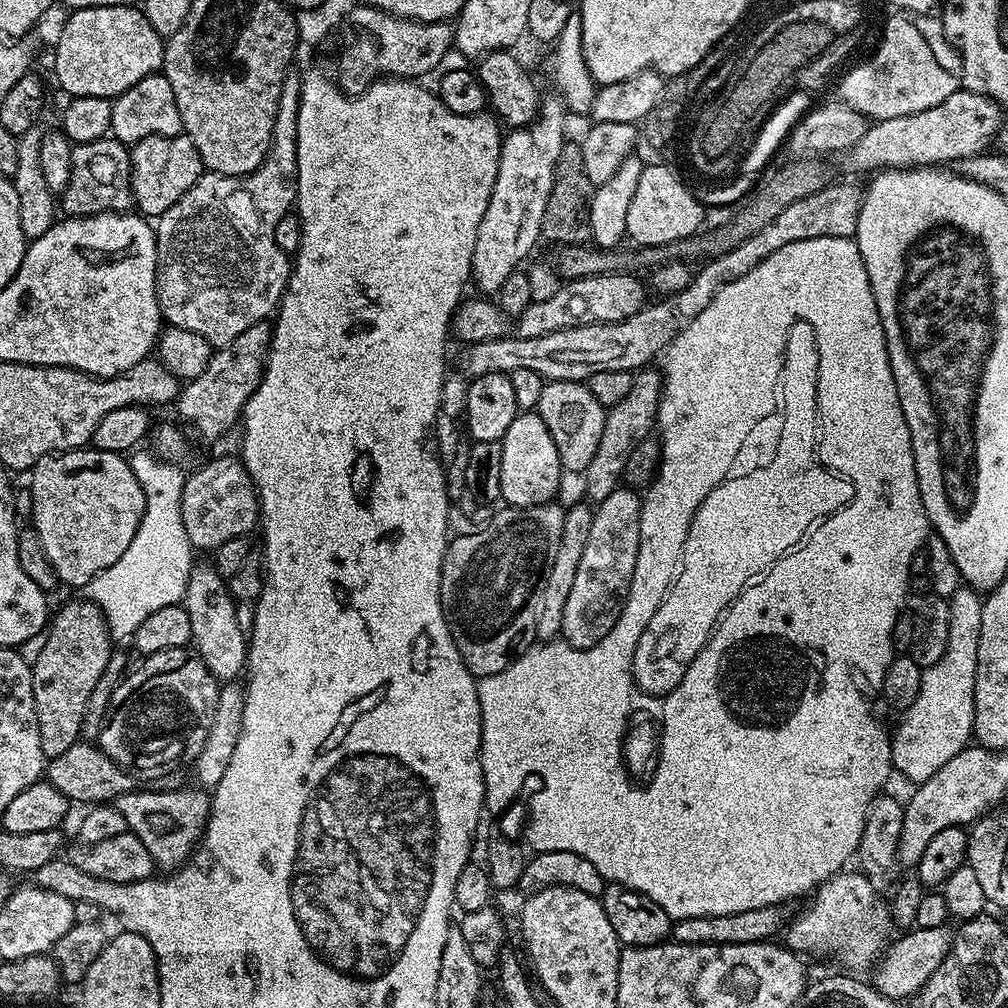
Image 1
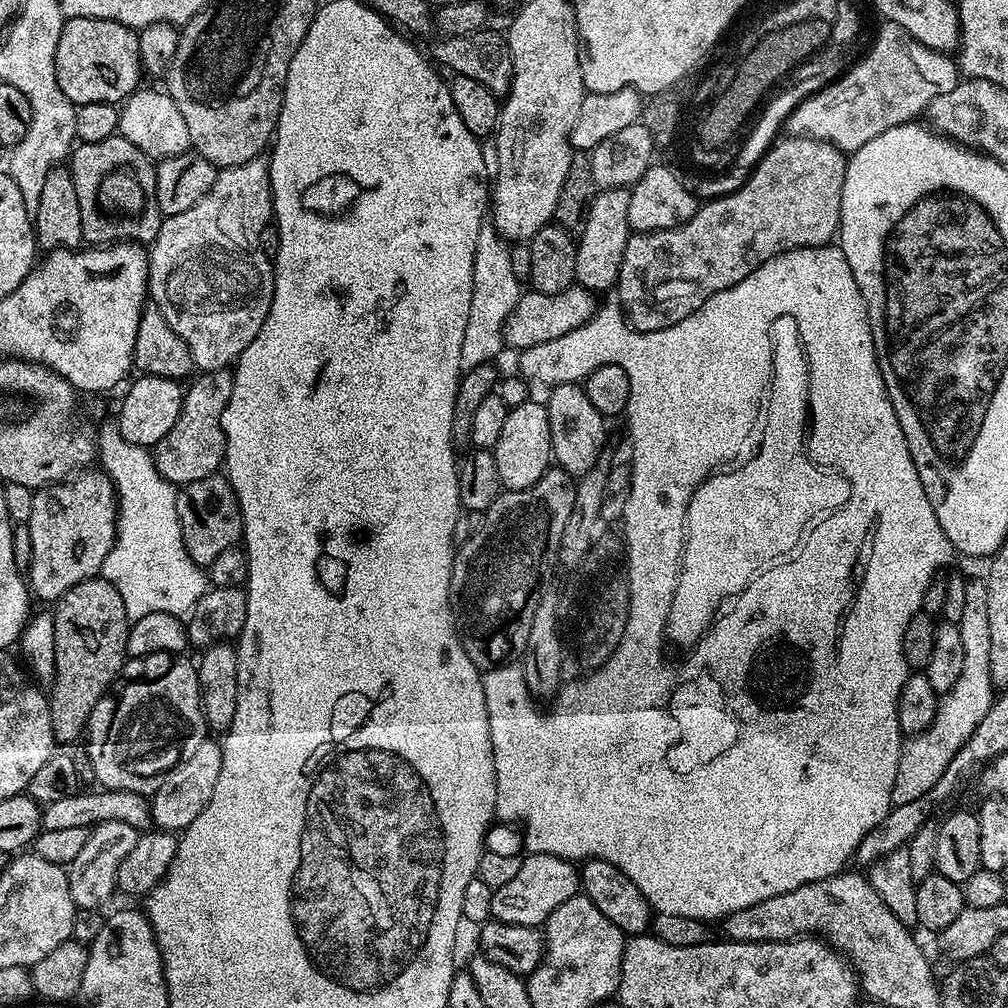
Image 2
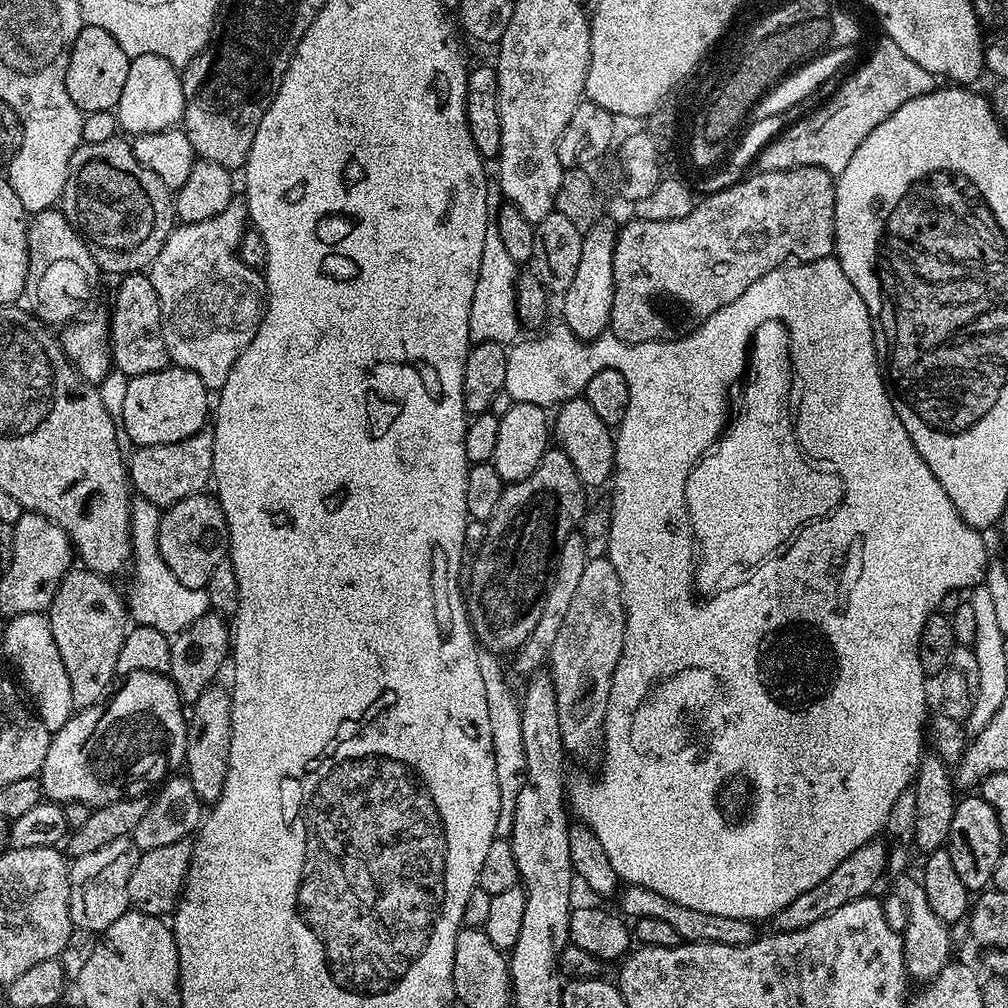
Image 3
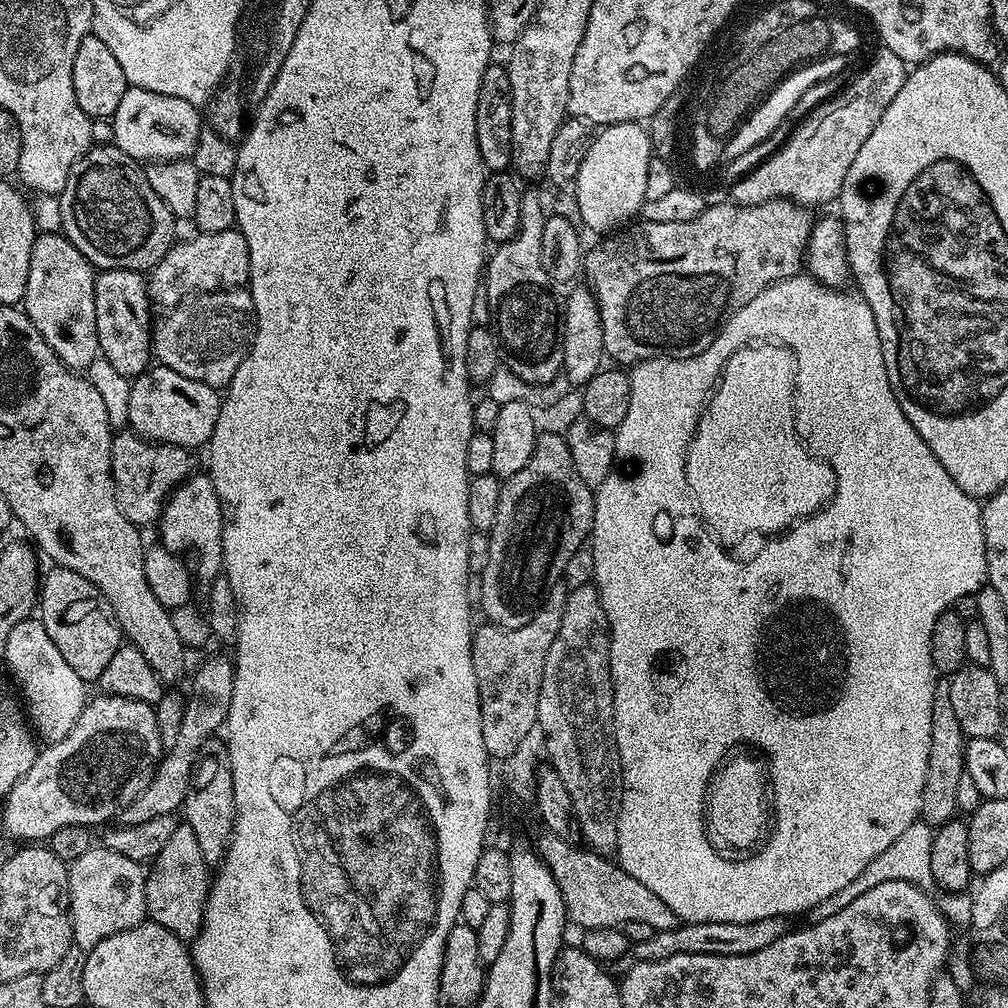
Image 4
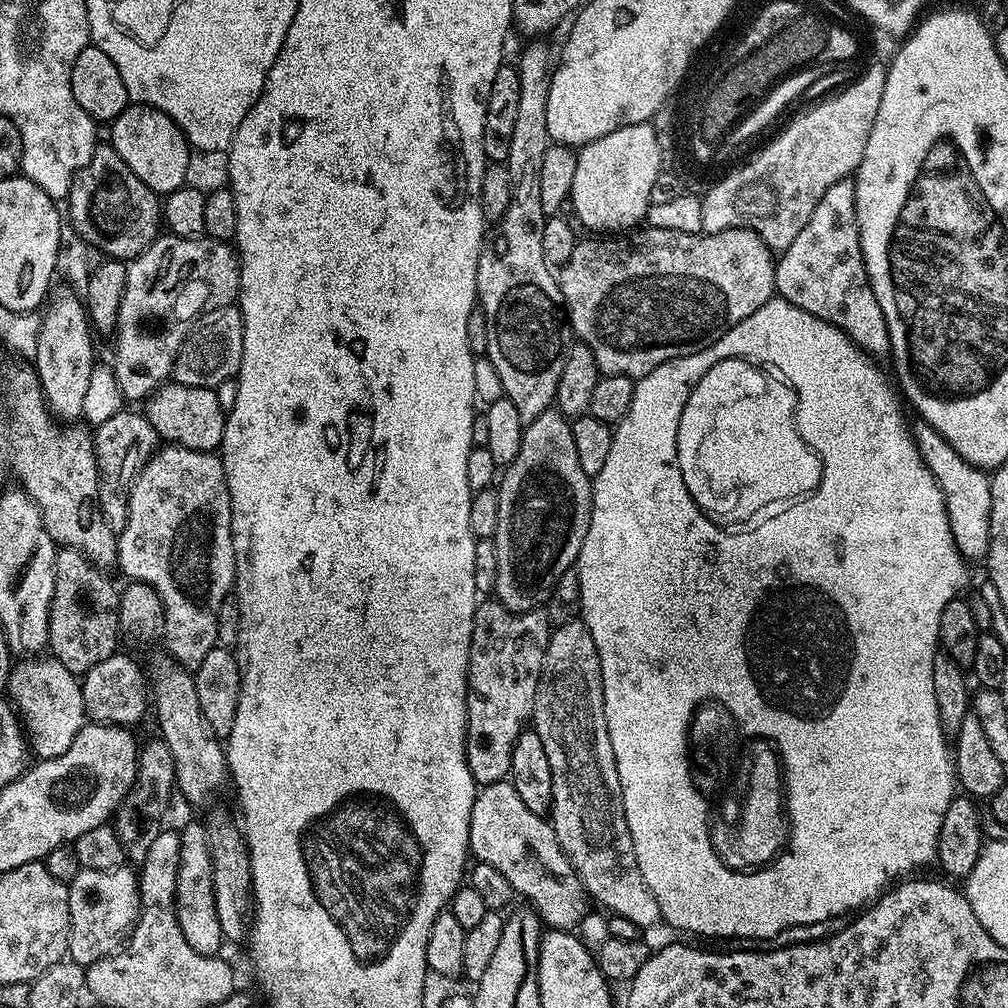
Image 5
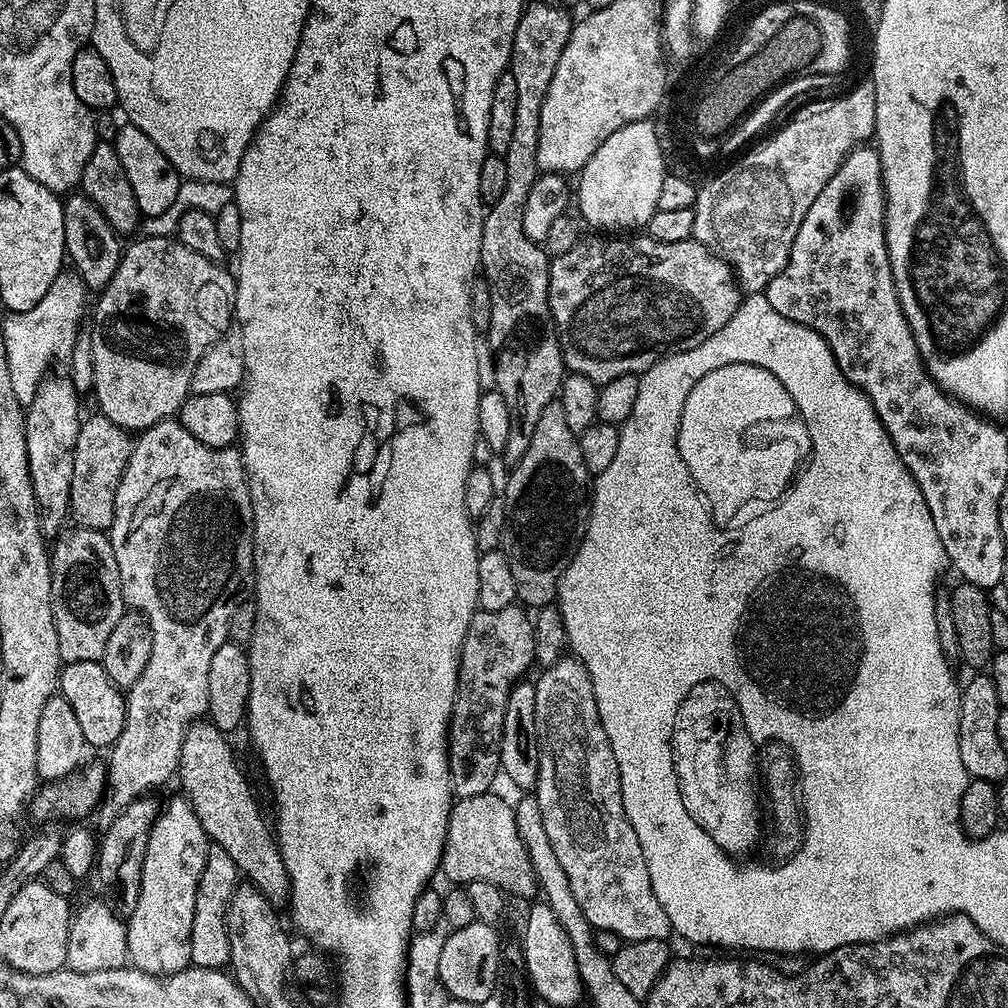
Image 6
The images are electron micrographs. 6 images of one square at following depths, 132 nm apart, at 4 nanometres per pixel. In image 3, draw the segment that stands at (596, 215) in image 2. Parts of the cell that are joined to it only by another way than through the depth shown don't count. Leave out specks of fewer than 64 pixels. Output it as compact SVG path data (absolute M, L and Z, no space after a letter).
M607 218L597 220L595 226L590 231L584 233L582 242L582 254L584 255L578 262L578 270L574 274L574 282L562 294L564 300L564 320L563 327L570 329L581 341L587 342L598 338L603 332L609 331L612 322L612 307L614 306L614 246L616 245L617 225L612 225Z

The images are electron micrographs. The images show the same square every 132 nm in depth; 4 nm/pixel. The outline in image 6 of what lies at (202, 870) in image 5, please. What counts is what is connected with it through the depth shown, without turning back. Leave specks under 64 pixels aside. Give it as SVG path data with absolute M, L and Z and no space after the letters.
M212 844L208 849L206 866L198 882L198 898L194 902L194 926L190 934L192 964L197 968L223 969L230 958L228 941L228 903L238 887L238 873L234 858L222 850L222 846Z

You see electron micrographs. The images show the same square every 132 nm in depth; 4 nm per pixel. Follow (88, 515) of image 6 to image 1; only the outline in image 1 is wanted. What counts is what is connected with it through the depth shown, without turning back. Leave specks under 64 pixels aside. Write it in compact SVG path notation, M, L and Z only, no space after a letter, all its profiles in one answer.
M265 322L250 326L250 330L242 330L234 342L213 351L210 366L206 366L198 378L187 381L181 387L174 408L202 439L216 440L235 424L237 427L246 402L264 377L264 362L272 343L272 329L273 325Z

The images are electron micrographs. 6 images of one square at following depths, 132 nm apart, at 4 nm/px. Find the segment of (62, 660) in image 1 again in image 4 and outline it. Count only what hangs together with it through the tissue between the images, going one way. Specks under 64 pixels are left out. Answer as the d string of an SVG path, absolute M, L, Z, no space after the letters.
M55 566L49 569L45 576L43 573L38 588L38 619L50 634L51 641L58 646L67 665L80 679L85 682L99 681L102 670L106 670L110 658L114 658L122 646L122 633L114 610L98 586L86 582L82 574Z

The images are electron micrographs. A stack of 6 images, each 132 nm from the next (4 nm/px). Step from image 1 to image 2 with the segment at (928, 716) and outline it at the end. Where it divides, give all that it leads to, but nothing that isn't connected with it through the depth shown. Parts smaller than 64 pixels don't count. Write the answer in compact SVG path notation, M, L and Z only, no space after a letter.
M983 579L968 580L966 586L966 603L960 633L962 634L962 650L966 654L966 662L962 666L962 674L958 682L948 692L940 696L940 705L936 708L934 722L925 732L917 736L907 737L903 741L898 762L898 774L892 791L893 805L914 802L914 798L922 798L946 774L946 766L962 750L962 746L978 730L978 722L986 718L994 699L994 685L990 678L990 617L988 599L986 599L987 583Z

